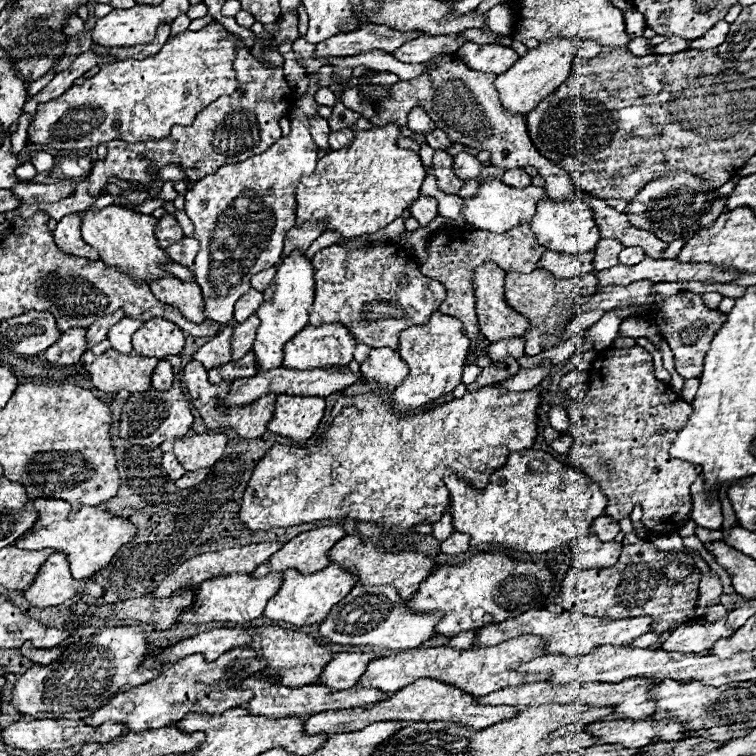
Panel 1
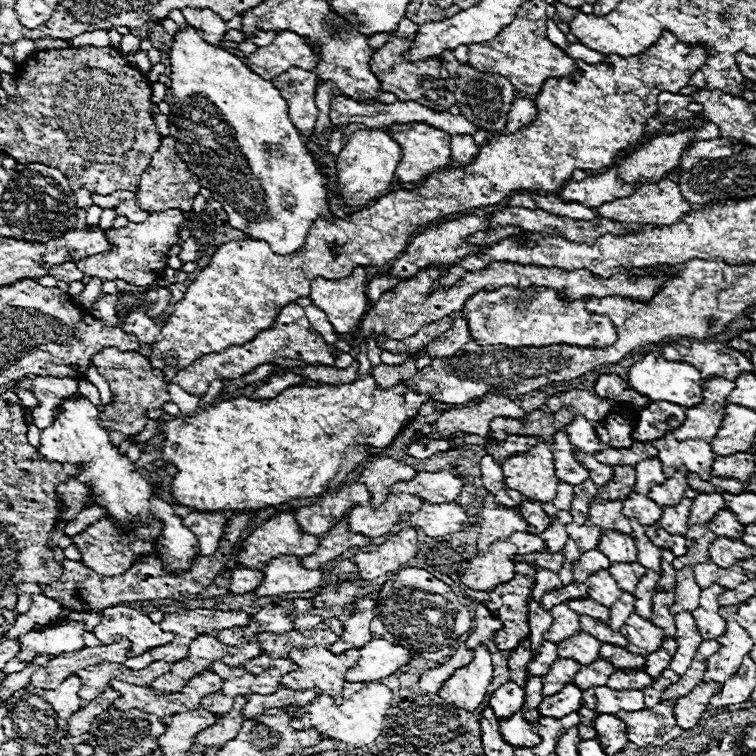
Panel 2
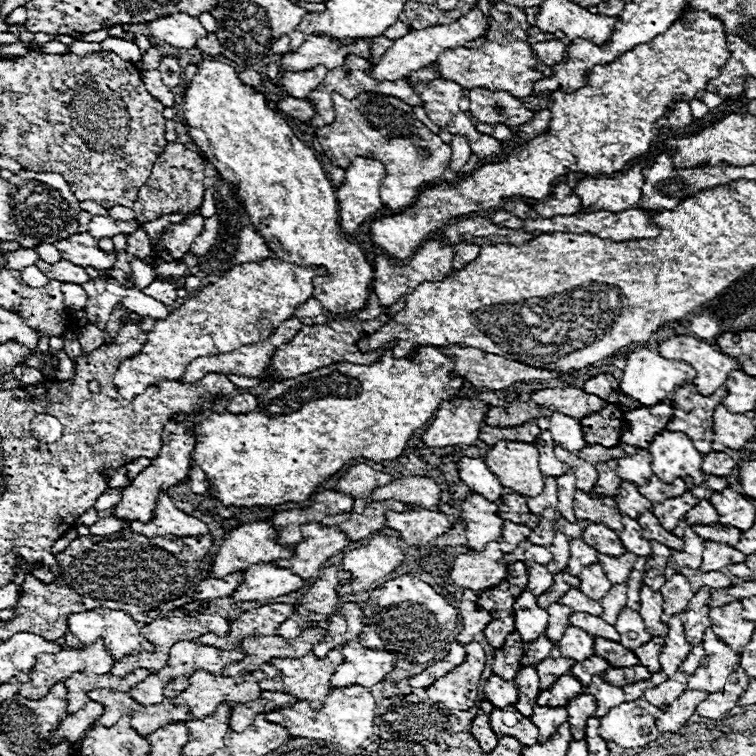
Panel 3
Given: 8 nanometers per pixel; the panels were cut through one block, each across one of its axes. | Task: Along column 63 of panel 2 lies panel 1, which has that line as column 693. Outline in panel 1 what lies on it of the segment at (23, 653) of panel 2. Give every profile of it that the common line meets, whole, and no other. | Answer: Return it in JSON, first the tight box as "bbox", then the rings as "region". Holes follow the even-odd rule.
{"bbox":[660,618,734,654],"region":[[[698,618],[698,620],[692,620],[688,624],[678,626],[660,648],[666,652],[700,654],[700,652],[710,650],[720,638],[728,638],[732,634],[734,634],[734,630],[724,626],[724,618],[714,620],[714,622]]]}

